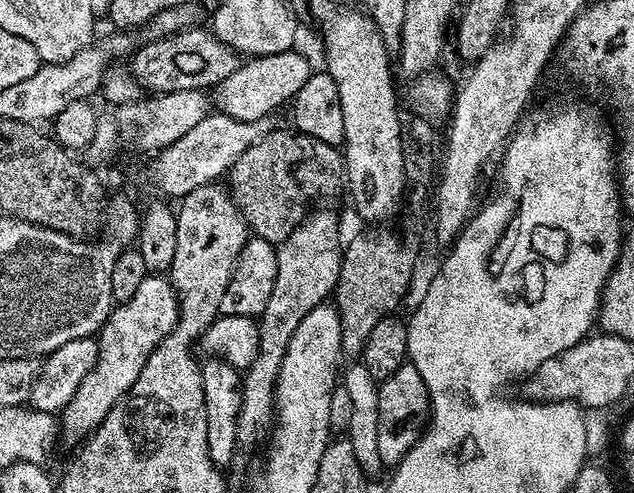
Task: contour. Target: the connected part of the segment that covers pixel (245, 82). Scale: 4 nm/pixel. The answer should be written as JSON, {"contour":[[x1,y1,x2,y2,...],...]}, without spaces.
{"contour":[[296,49,278,54,270,54,268,58,256,57,250,64,242,65,241,69,227,80,223,80,220,86,216,87,215,98,221,101,220,113,239,120,240,122,260,123,261,118,273,114,281,105,292,103,297,93,307,84,311,68,309,62,303,55,297,54]]}

